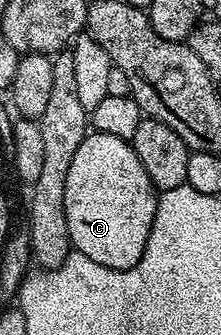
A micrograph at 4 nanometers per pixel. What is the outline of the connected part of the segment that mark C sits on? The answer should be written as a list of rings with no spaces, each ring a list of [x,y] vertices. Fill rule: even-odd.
[[[95,131],[87,134],[72,158],[68,182],[64,182],[64,214],[68,218],[68,234],[73,251],[112,270],[136,266],[144,254],[144,246],[148,246],[148,234],[152,230],[157,205],[155,186],[148,178],[144,166],[140,166],[140,158],[136,158],[133,147],[125,140],[112,138],[112,134]]]

